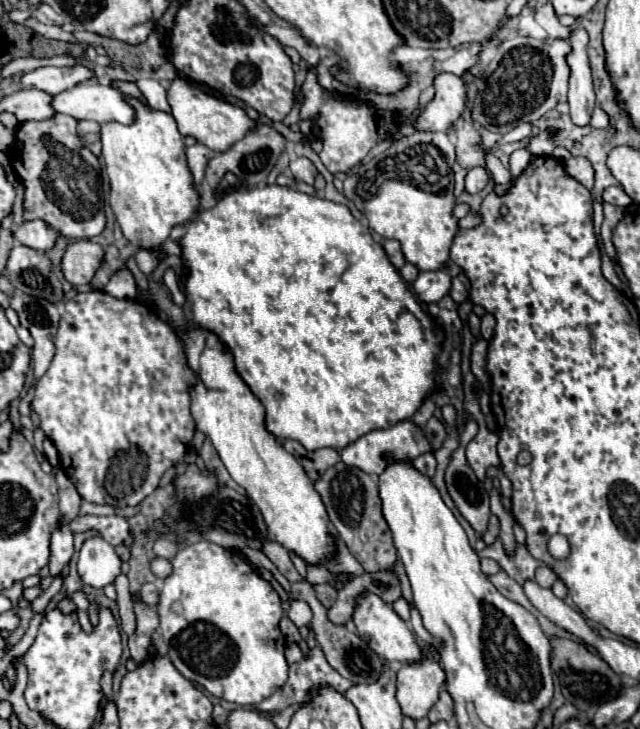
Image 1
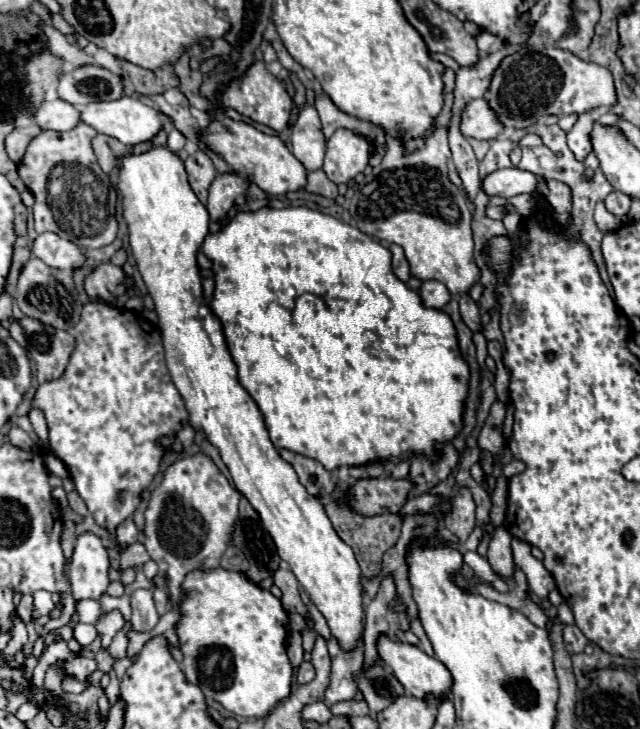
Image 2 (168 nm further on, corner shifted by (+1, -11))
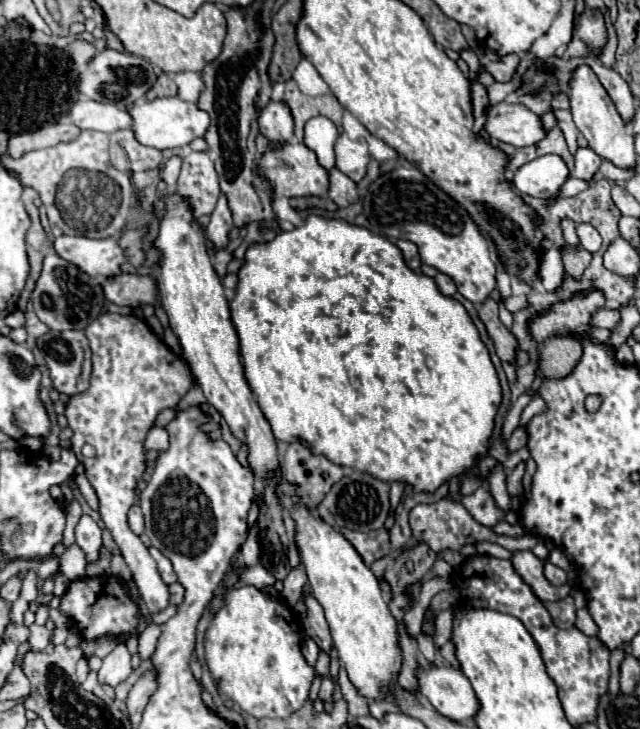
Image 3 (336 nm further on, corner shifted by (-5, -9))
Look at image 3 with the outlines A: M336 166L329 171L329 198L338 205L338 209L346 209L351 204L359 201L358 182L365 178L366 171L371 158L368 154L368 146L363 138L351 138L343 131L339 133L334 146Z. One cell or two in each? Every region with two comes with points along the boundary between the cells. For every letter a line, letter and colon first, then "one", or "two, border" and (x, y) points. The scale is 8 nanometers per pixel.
A: two, border (335, 167), (346, 174), (357, 182)

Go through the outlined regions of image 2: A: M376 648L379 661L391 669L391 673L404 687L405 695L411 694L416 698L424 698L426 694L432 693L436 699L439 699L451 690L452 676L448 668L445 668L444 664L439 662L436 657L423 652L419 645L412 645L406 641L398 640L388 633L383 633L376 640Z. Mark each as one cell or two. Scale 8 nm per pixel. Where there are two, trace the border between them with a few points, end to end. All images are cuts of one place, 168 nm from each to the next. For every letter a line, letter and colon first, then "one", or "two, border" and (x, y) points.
A: one

